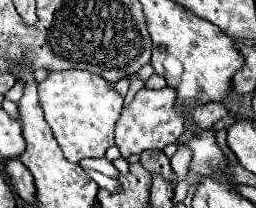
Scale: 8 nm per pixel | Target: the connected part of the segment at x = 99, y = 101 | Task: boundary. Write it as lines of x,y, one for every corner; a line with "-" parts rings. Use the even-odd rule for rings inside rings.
62,70
50,72
50,76
38,84
38,94
46,122
70,162
102,158
106,150
114,146
114,126
120,118
124,100
110,82
84,70

